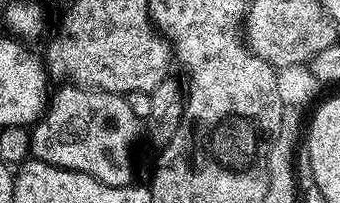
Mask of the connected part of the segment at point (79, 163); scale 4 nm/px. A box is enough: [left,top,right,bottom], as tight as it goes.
[30,84,141,185]

